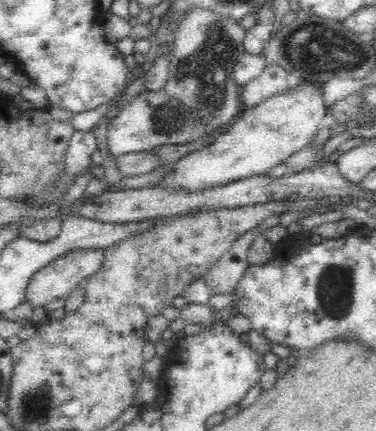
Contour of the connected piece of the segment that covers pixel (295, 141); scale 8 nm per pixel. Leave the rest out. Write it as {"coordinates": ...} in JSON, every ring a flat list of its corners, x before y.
{"coordinates":[[307,80,291,91,278,92,254,107,246,107,232,125,203,149,185,154,172,164,172,170,157,184,163,186,183,186,183,188,205,188,213,184,223,184,229,180,245,179,251,175,267,174,279,163,299,149,309,145,321,129,321,121,327,117,327,107,323,103,319,83]]}

